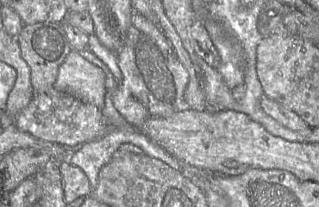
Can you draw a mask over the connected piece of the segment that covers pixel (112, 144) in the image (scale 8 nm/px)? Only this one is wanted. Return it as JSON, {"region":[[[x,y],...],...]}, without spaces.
{"region":[[[106,92],[104,106],[101,112],[106,123],[107,132],[97,140],[82,144],[80,148],[73,153],[68,162],[79,167],[86,174],[91,190],[95,189],[98,184],[98,174],[100,169],[110,161],[112,154],[124,143],[131,143],[138,146],[148,156],[161,160],[174,170],[180,171],[182,169],[182,163],[165,151],[162,147],[154,143],[141,131],[134,128],[116,110],[112,102],[112,94],[108,94],[108,92]]]}

